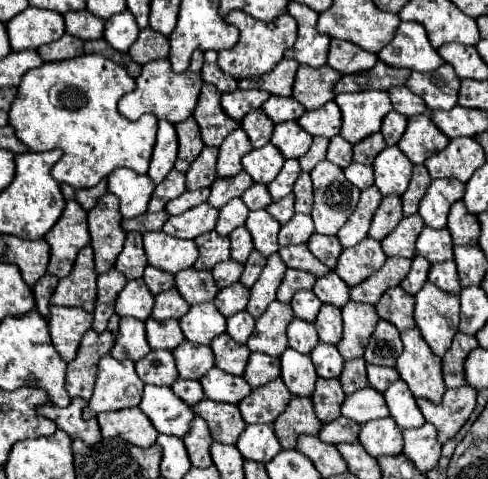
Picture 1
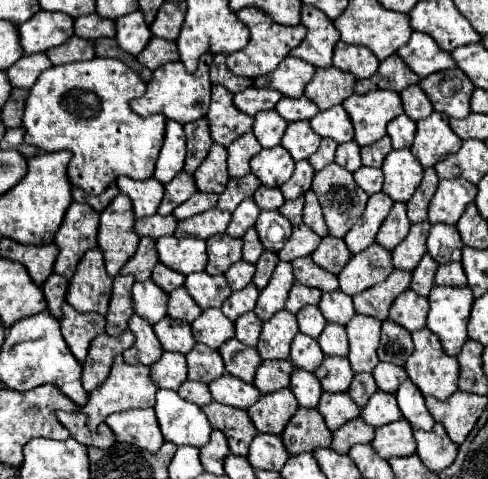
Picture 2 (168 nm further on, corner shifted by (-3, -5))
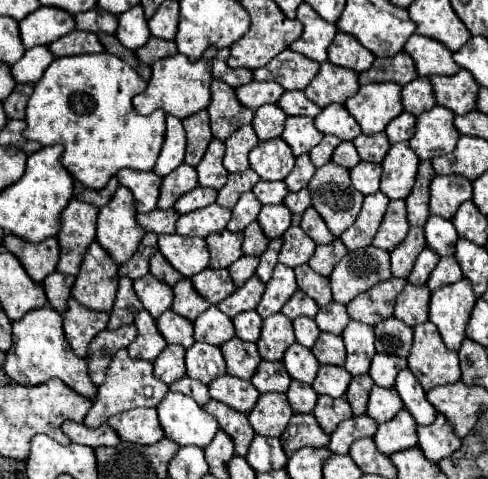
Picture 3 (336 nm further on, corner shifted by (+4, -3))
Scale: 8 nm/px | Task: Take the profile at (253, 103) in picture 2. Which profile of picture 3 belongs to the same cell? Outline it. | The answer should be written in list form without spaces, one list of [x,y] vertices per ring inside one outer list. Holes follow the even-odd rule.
[[[256,80],[236,88],[240,104],[250,110],[258,110],[264,104],[276,104],[284,92],[286,90],[278,82],[256,82]]]

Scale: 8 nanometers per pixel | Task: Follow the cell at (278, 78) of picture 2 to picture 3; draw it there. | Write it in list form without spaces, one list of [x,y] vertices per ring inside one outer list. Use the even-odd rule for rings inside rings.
[[[290,48],[272,58],[264,68],[254,70],[254,80],[276,80],[284,90],[304,90],[318,74],[320,64]]]

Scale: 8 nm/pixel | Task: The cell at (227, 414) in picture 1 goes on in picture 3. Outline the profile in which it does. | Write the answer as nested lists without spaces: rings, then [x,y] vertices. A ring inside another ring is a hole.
[[[210,400],[204,406],[204,410],[208,410],[210,414],[216,416],[216,420],[220,422],[220,428],[234,440],[236,454],[244,458],[248,448],[250,448],[250,442],[254,440],[254,430],[248,422],[248,416],[232,410],[230,406],[226,406],[222,402],[216,402],[216,400]]]

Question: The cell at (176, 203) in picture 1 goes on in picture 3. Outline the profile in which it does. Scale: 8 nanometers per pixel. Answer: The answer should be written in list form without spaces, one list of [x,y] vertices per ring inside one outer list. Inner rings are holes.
[[[196,186],[194,190],[190,190],[188,194],[180,196],[178,202],[174,204],[174,208],[184,214],[184,212],[192,212],[192,210],[198,210],[198,208],[204,208],[212,202],[216,202],[216,196],[218,192],[214,188],[204,188],[204,186]]]

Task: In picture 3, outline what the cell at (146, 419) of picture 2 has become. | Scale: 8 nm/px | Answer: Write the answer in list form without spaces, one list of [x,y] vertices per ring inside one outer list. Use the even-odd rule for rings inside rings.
[[[134,408],[122,414],[116,414],[108,420],[108,424],[120,434],[126,442],[136,444],[156,444],[164,438],[164,430],[158,422],[156,408]]]

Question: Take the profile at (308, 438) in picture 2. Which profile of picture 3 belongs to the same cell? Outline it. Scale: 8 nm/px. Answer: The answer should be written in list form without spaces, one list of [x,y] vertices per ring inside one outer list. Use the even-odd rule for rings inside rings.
[[[294,414],[284,434],[280,436],[280,442],[284,446],[284,452],[290,456],[304,446],[328,446],[330,436],[324,434],[324,430],[320,430],[314,414]]]

